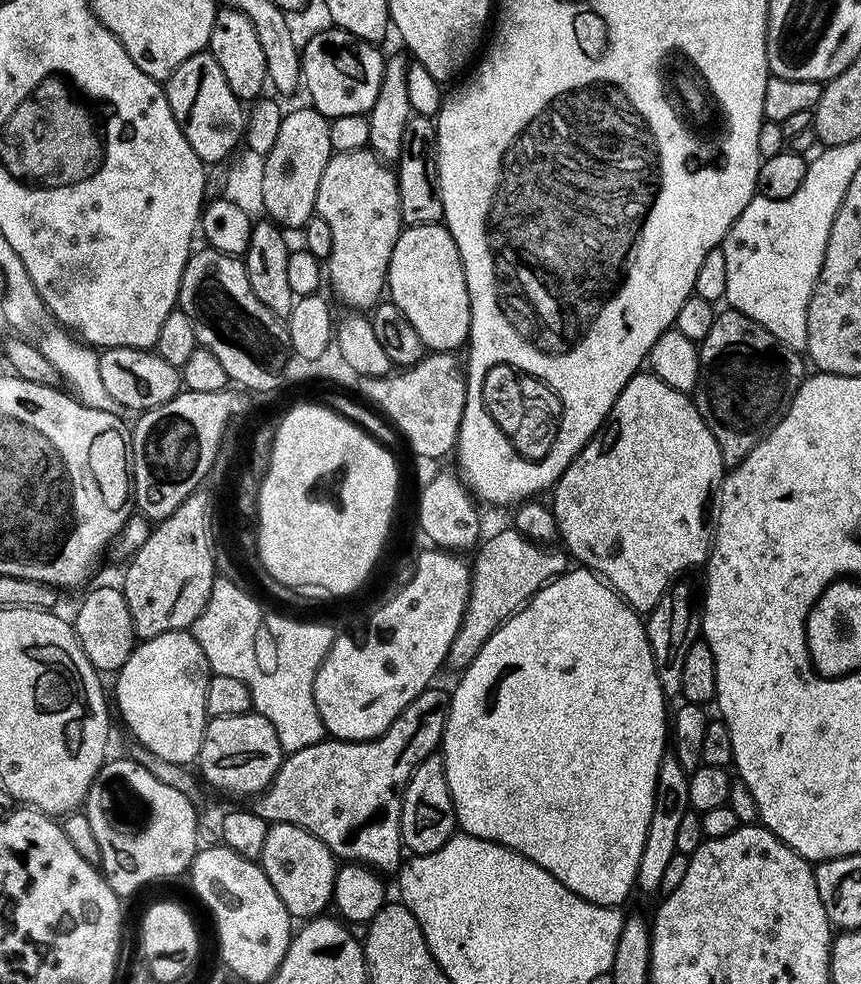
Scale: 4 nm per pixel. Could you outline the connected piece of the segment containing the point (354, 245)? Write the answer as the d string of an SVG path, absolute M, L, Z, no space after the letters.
M368 148L333 152L330 162L326 162L326 170L322 170L322 182L318 182L315 215L330 222L330 238L334 238L334 246L326 261L326 276L332 279L337 298L352 310L375 308L385 295L390 258L402 231L395 171Z

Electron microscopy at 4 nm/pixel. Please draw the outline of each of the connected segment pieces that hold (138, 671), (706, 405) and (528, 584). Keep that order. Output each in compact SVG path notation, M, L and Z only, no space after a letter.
M188 630L163 632L149 640L140 640L115 677L116 700L114 696L115 711L116 708L120 711L125 726L132 731L133 741L148 747L159 758L185 766L199 757L204 728L210 719L206 702L210 672L205 657L176 656L191 648L194 636Z
M731 306L725 307L725 309L725 312L723 310L717 311L714 326L710 326L710 334L706 334L706 338L699 341L698 344L700 349L700 373L698 374L698 382L696 383L694 403L698 414L704 419L706 426L714 434L725 465L735 466L742 463L746 458L746 454L750 454L750 450L754 450L754 446L759 444L772 431L772 427L782 419L784 411L792 405L794 394L800 388L802 381L805 380L806 371L804 372L805 361L802 359L801 353L794 351L793 348L786 347L782 342L778 342L778 338L774 338L774 334L770 334L770 330L766 330L761 324L754 322L745 312L738 312Z
M512 528L494 533L488 541L485 539L475 549L476 561L473 559L470 564L468 605L464 607L462 625L462 644L464 640L465 646L471 650L479 650L491 638L492 633L520 611L549 580L555 580L569 571L570 560L563 551L560 553L552 548L543 548L527 540L522 533L515 532L520 530Z

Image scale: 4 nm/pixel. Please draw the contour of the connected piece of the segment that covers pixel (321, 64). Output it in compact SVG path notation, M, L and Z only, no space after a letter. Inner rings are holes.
M332 26L329 27L329 32L316 32L312 37L309 38L308 41L303 41L303 51L300 54L300 71L302 73L302 84L306 89L308 87L308 96L310 99L311 107L317 108L321 114L327 116L329 118L335 118L337 116L345 116L346 114L358 114L359 116L368 114L371 108L374 106L374 102L378 99L378 90L379 87L382 86L383 80L383 72L384 72L384 64L385 64L385 53L380 53L381 50L375 44L368 44L365 40L357 40L356 37L345 35L345 33L341 32L339 28Z

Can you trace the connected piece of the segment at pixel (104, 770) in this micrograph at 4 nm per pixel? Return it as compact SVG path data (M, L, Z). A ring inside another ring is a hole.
M125 758L109 759L101 766L86 797L86 814L90 818L90 827L94 830L94 838L98 838L102 875L108 881L110 887L114 889L117 896L127 898L127 896L134 895L143 884L152 884L155 880L164 880L167 876L178 875L179 872L187 873L191 869L192 860L198 851L198 843L196 844L196 812L198 812L197 805L192 804L186 794L179 793L173 786L160 782L157 778L154 778L154 775L150 774L150 771L135 764L132 760Z

